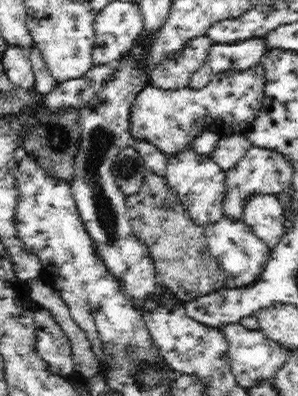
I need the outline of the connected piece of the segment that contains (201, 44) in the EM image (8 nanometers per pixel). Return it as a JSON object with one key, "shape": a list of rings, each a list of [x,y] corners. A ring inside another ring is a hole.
{"shape":[[[206,35],[194,37],[177,55],[167,57],[151,71],[149,85],[163,90],[188,87],[192,73],[201,69],[213,44]]]}

